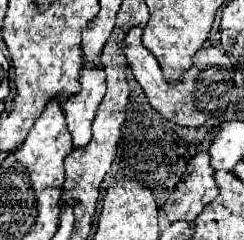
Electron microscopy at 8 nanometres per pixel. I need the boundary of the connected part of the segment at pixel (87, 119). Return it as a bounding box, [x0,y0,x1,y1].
[62,65,106,149]

